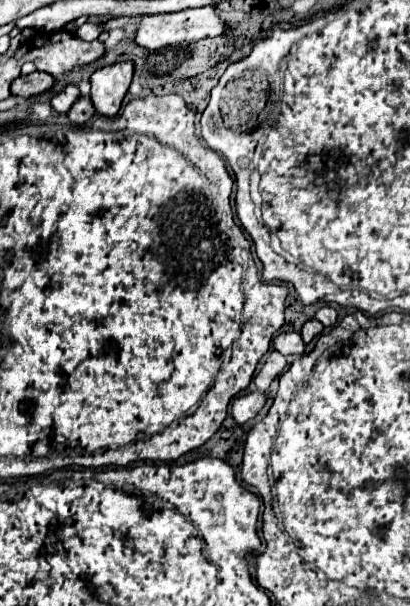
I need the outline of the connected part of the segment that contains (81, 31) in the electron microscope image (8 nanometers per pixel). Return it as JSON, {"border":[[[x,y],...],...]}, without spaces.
{"border":[[[83,23],[79,29],[77,29],[77,37],[79,39],[83,39],[83,41],[93,41],[93,39],[97,39],[99,37],[99,33],[101,31],[97,31],[97,27],[93,25],[93,23]]]}

